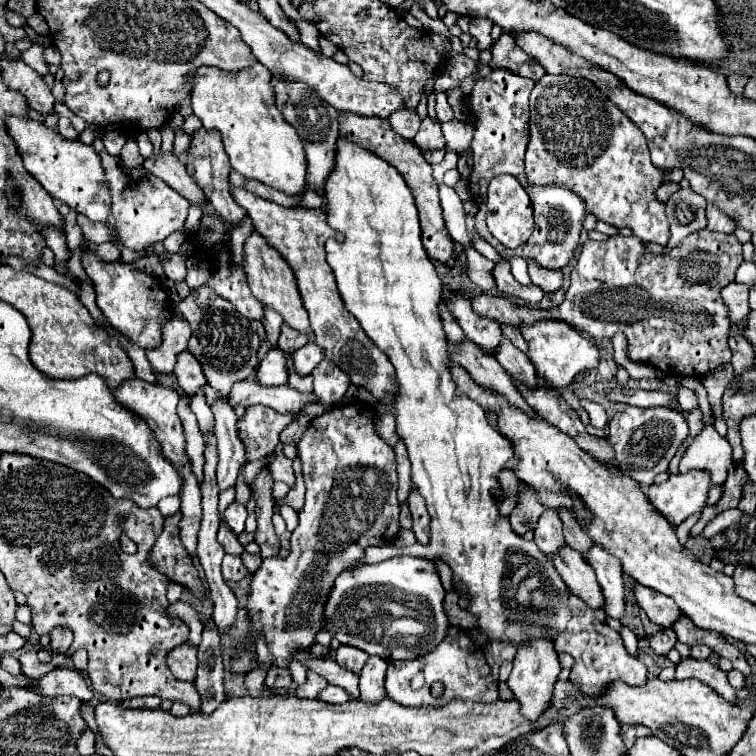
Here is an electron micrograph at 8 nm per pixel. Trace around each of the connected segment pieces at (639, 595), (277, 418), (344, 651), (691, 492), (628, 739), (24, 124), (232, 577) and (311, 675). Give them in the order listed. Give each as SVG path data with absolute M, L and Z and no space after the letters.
M635 583L633 593L635 593L637 605L647 613L647 617L653 623L657 623L661 627L671 627L673 621L681 615L681 611L677 609L677 603L671 597L661 595L659 591L653 591L649 587Z
M247 407L245 415L237 421L239 437L245 445L247 461L271 455L279 443L279 433L295 419L295 415L281 415L269 407Z
M341 645L337 649L337 663L353 673L359 673L363 669L363 665L367 663L369 655L357 647L347 647L347 645Z
M687 471L671 475L661 485L651 485L647 491L649 503L673 525L677 527L689 515L703 511L709 491L707 471Z
M623 725L623 727L621 727L621 739L623 739L623 743L625 743L627 749L629 749L639 737L647 737L647 735L649 735L647 727L633 727L633 725Z
M7 117L5 127L17 145L19 155L23 157L25 169L43 185L43 189L53 199L69 205L71 209L89 217L91 221L107 221L111 211L111 199L101 159L95 153L93 145L85 145L79 139L69 141L57 131L45 127L43 123L25 117Z
M225 555L223 557L223 579L225 581L241 581L245 575L247 575L247 569L241 563L239 555Z
M307 671L307 681L297 687L295 695L297 695L299 699L315 699L317 693L319 693L321 689L325 689L325 687L327 687L327 681L325 681L321 675L317 675L315 671Z

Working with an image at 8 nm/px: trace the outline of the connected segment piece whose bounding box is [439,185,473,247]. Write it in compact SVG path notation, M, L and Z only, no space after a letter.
M439 185L439 199L441 199L441 207L443 207L445 225L453 237L453 241L463 245L463 247L473 247L473 241L469 239L469 233L465 229L463 203L457 197L455 189L451 189L447 185Z

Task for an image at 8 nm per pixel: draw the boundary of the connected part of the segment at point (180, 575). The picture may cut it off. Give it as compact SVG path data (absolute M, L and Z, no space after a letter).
M179 515L165 517L163 531L151 547L149 561L153 567L167 577L167 581L179 583L183 589L189 589L197 599L203 601L203 585L197 581L197 569L191 557L181 549L179 541Z

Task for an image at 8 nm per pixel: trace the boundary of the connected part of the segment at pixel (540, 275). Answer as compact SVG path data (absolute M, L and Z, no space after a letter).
M529 263L529 275L531 275L531 281L543 289L543 293L555 293L563 285L561 271L547 271L537 263Z

